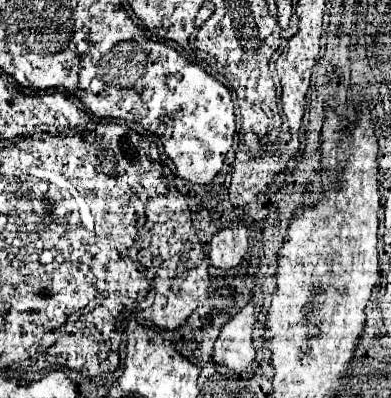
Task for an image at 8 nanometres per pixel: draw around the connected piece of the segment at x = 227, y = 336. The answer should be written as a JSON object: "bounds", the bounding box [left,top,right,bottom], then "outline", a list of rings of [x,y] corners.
{"bounds":[213,303,255,375],"outline":[[[249,303],[223,327],[215,343],[213,361],[217,365],[229,367],[235,375],[243,373],[255,359],[255,347],[251,339],[253,325],[255,325],[255,311],[253,305]]]}

